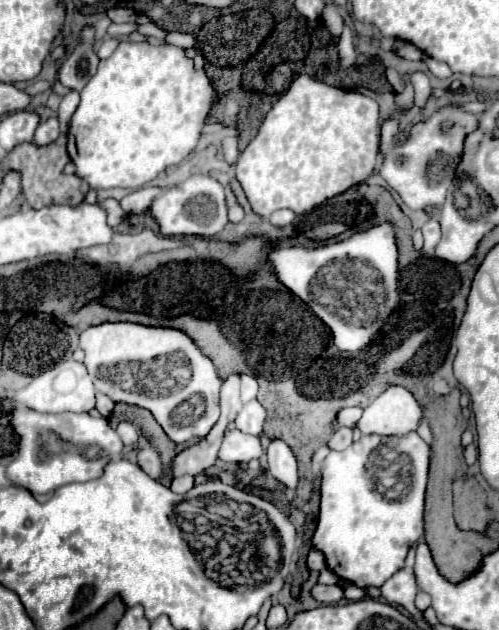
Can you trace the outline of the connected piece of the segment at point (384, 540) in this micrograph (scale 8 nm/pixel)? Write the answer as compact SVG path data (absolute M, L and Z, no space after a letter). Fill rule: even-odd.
M416 434L410 436L362 436L358 442L342 452L332 450L322 464L318 528L312 544L324 552L328 568L340 578L360 586L382 586L394 572L404 566L404 558L412 544L424 536L424 490L428 480L430 446ZM378 446L388 446L400 454L408 454L412 464L412 486L404 500L388 500L372 482L368 474L368 458Z

